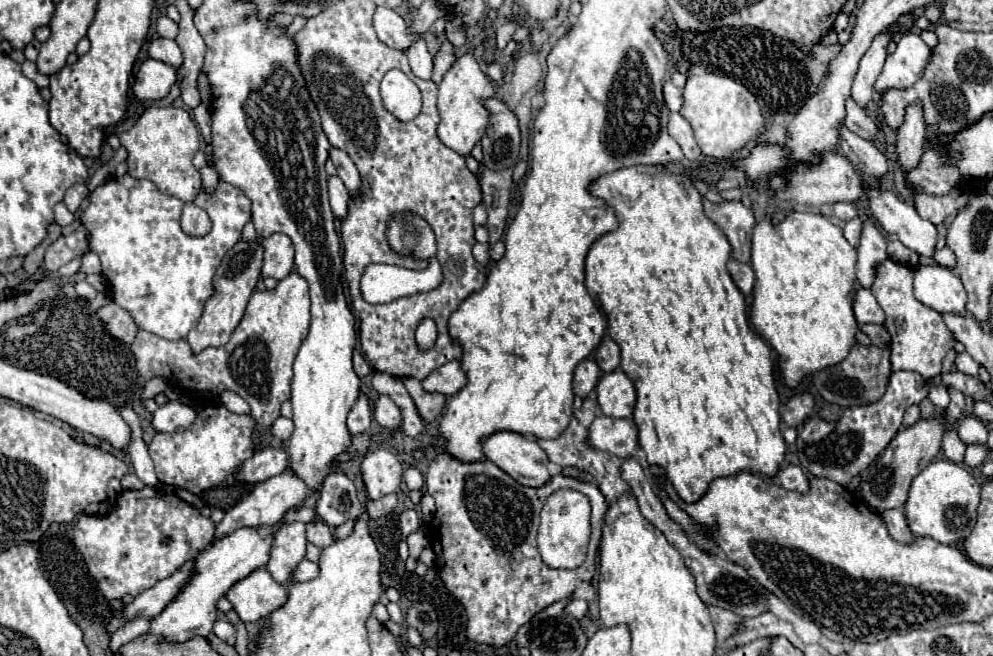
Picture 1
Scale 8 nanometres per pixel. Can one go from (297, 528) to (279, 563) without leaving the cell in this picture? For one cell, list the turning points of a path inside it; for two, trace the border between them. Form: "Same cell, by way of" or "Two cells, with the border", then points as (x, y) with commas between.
Same cell, by way of (297, 544), (286, 558)

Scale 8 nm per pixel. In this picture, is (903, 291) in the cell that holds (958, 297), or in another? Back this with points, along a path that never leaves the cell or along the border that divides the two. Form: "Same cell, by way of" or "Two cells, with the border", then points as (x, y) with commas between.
Two cells, with the border (914, 268), (913, 285), (915, 299), (918, 299), (923, 305), (934, 309), (943, 316)

